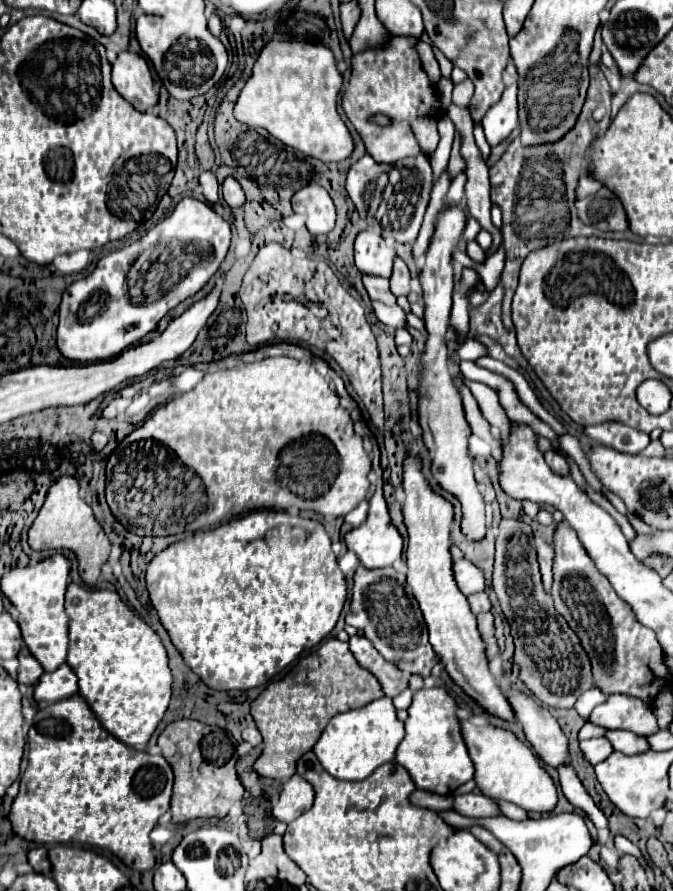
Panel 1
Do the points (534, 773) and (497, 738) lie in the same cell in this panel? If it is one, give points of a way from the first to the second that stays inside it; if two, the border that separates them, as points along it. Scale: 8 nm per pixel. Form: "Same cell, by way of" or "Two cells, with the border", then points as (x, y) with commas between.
Same cell, by way of (507, 764)

